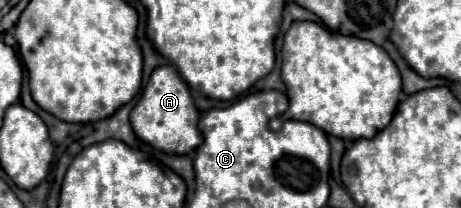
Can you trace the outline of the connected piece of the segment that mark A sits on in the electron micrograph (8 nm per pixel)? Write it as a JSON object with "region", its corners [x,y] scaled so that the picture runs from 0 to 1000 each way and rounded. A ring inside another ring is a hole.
{"region":[[[373,313],[338,322],[330,341],[325,389],[312,418],[304,486],[295,495],[295,514],[282,543],[282,582],[286,582],[295,649],[312,688],[321,688],[356,736],[373,736],[373,745],[403,745],[434,697],[438,659],[434,659],[434,620],[430,620],[430,563],[434,563],[434,543],[416,486],[408,409],[382,351],[382,332]]]}

